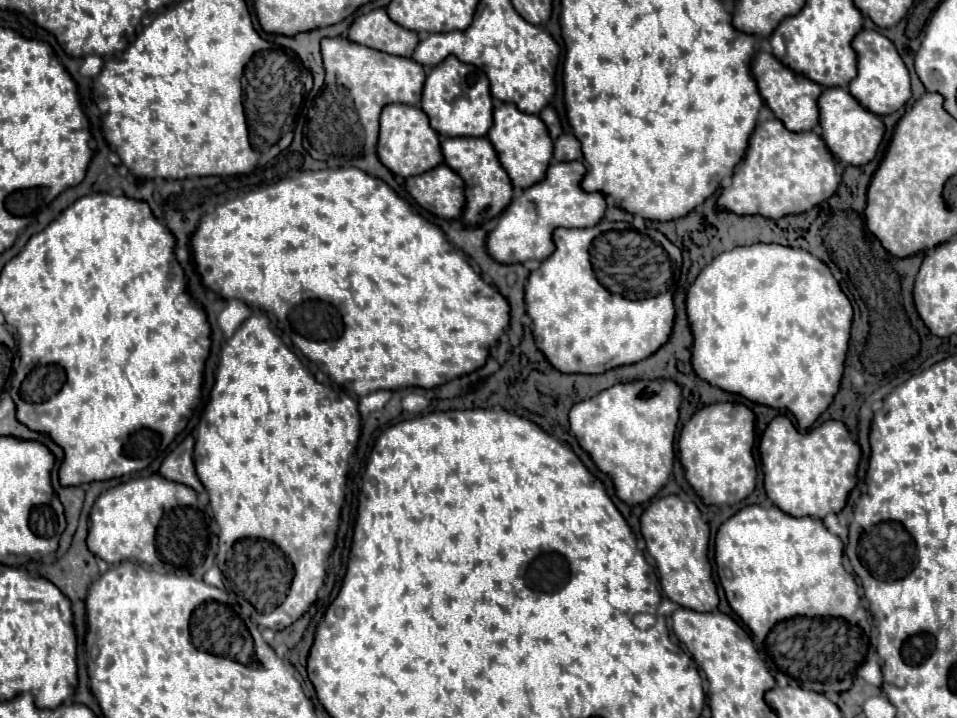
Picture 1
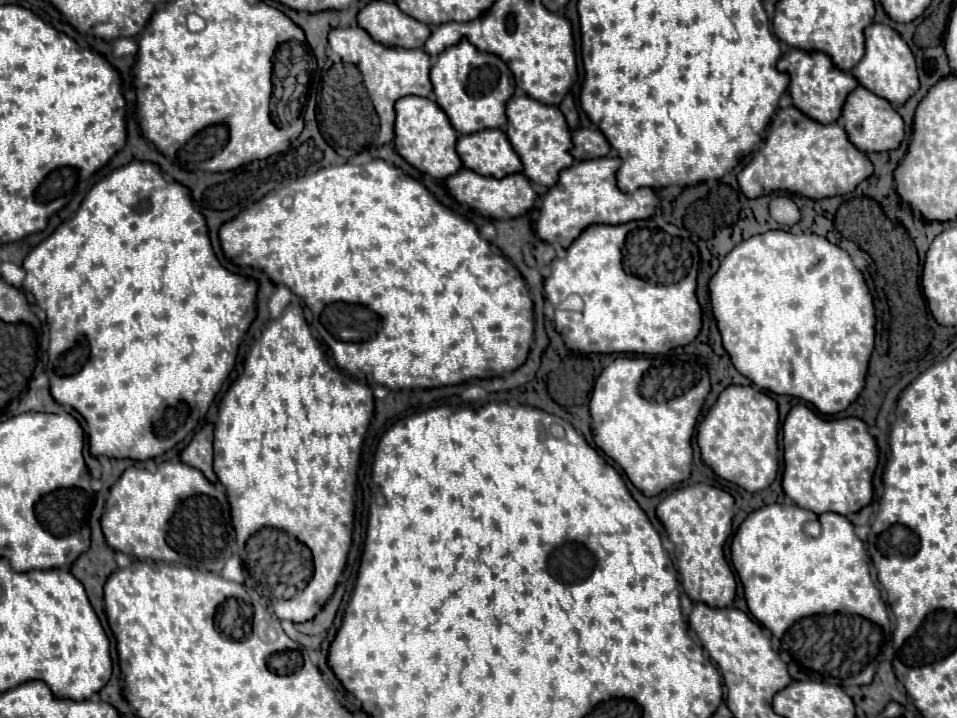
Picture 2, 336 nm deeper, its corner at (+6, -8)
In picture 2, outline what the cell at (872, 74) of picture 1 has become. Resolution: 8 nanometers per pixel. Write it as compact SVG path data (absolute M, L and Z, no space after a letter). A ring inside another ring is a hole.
M870 24L864 30L864 36L866 36L866 54L852 68L852 76L858 80L860 86L888 100L892 106L904 104L920 86L918 72L916 72L916 60L910 48L906 46L906 42L900 38L898 32L894 32L890 26L884 26L884 24Z

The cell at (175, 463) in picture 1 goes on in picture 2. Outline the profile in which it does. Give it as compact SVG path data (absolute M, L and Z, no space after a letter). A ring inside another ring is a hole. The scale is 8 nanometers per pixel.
M206 424L200 432L194 434L190 444L182 450L180 460L196 470L200 470L212 484L216 484L216 476L212 472L212 424Z

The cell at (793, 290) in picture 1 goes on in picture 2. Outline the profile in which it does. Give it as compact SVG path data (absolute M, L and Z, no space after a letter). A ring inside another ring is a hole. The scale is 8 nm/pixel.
M766 232L738 244L708 284L712 314L732 366L758 388L814 404L822 414L838 414L856 400L874 346L874 304L850 256L816 234Z

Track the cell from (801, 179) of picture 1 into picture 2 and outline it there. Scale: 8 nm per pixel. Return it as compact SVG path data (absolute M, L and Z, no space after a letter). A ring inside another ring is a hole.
M788 106L774 116L764 146L738 174L738 184L746 198L760 198L776 190L786 190L820 200L826 196L848 194L870 174L872 164L868 156L850 144L842 126L836 122L824 126L810 120L794 106Z

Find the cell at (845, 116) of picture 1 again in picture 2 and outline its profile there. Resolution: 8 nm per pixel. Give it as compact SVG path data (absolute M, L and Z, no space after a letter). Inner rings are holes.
M858 86L848 94L842 108L842 118L844 118L844 130L848 134L848 140L866 154L894 150L900 146L904 138L904 122L900 114L890 106L890 102L886 102L884 98L878 98L864 86Z

